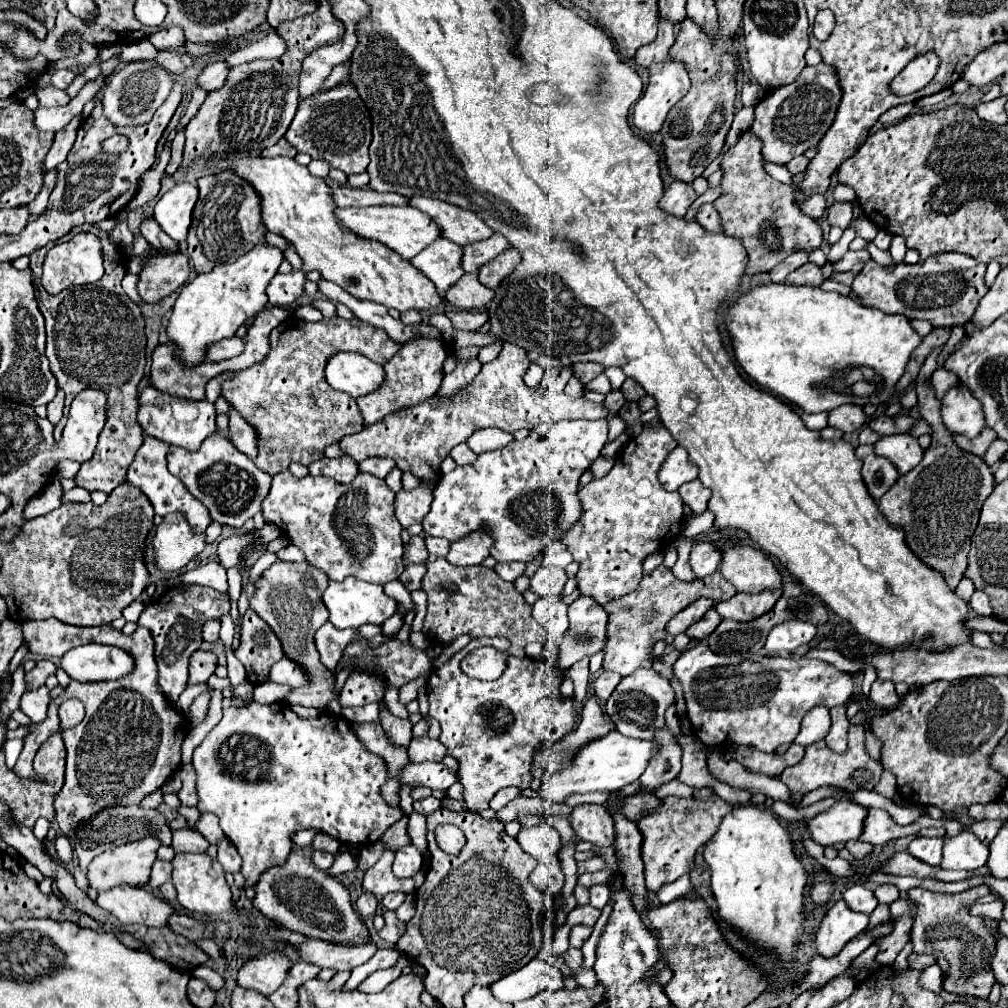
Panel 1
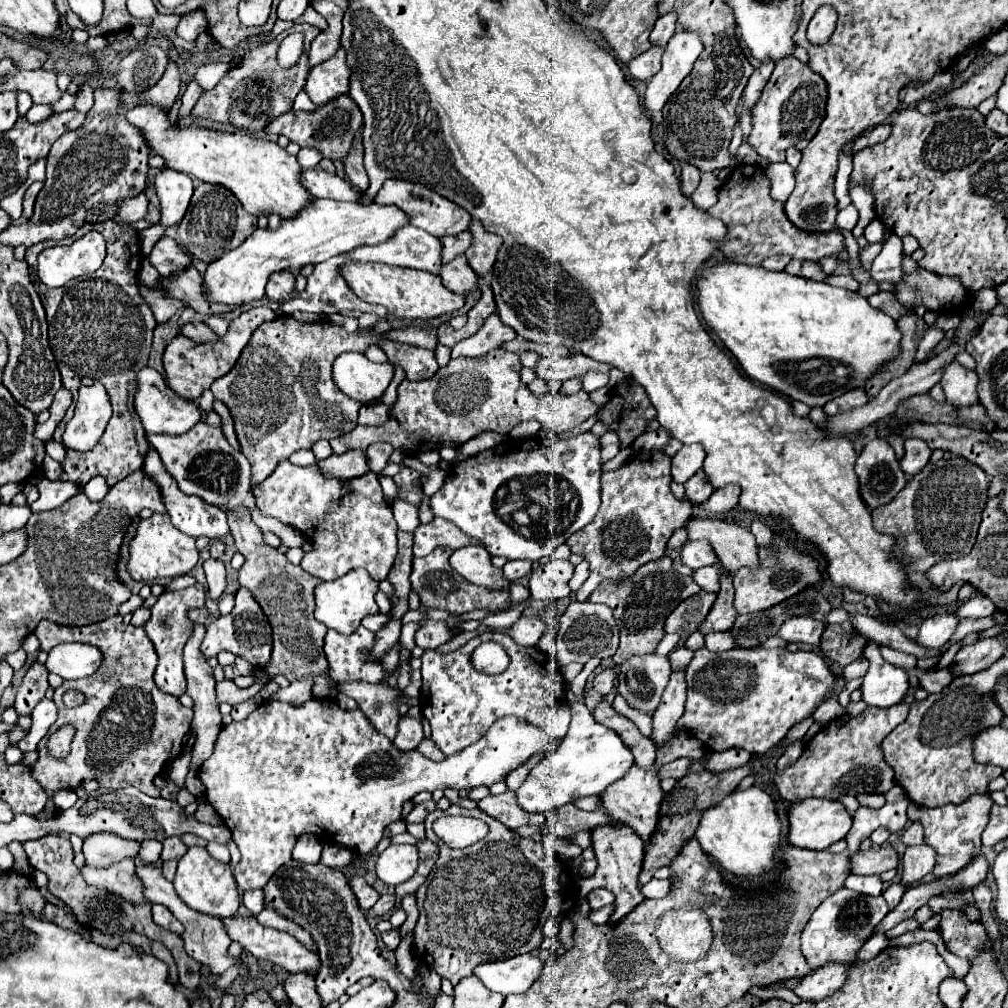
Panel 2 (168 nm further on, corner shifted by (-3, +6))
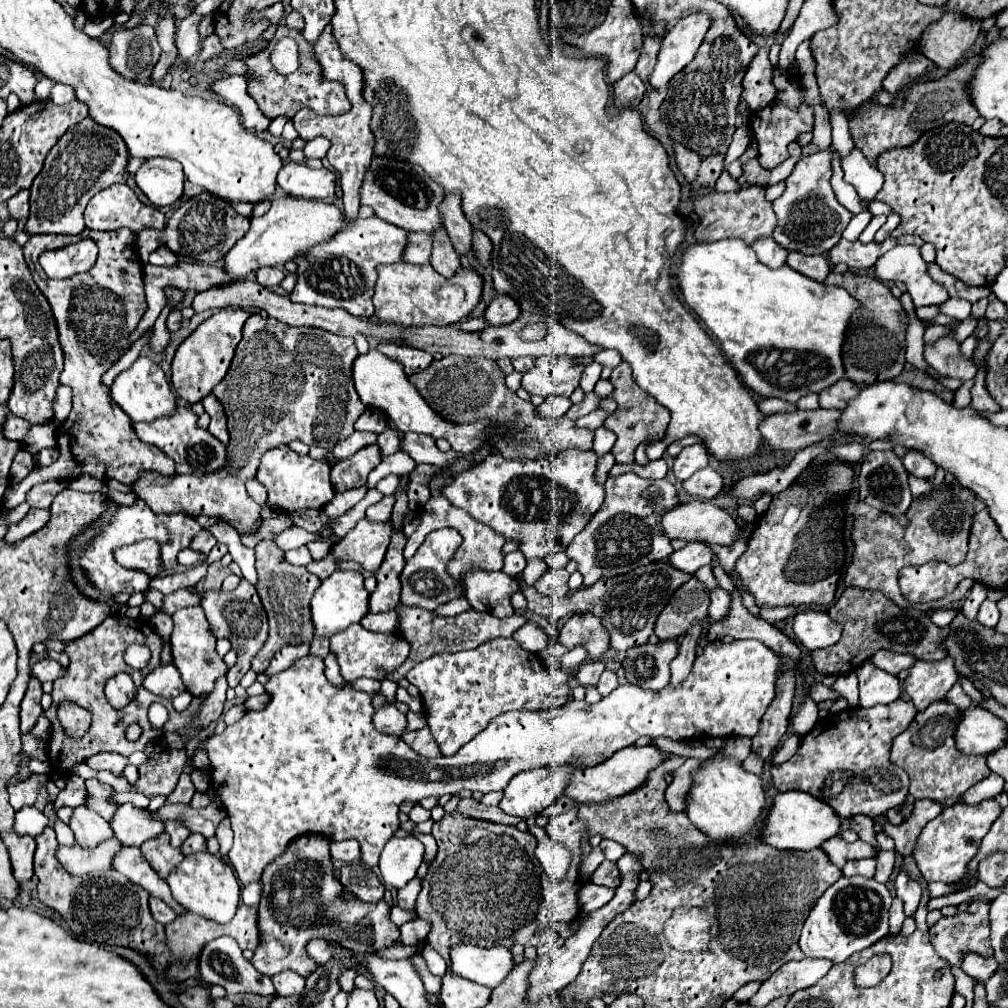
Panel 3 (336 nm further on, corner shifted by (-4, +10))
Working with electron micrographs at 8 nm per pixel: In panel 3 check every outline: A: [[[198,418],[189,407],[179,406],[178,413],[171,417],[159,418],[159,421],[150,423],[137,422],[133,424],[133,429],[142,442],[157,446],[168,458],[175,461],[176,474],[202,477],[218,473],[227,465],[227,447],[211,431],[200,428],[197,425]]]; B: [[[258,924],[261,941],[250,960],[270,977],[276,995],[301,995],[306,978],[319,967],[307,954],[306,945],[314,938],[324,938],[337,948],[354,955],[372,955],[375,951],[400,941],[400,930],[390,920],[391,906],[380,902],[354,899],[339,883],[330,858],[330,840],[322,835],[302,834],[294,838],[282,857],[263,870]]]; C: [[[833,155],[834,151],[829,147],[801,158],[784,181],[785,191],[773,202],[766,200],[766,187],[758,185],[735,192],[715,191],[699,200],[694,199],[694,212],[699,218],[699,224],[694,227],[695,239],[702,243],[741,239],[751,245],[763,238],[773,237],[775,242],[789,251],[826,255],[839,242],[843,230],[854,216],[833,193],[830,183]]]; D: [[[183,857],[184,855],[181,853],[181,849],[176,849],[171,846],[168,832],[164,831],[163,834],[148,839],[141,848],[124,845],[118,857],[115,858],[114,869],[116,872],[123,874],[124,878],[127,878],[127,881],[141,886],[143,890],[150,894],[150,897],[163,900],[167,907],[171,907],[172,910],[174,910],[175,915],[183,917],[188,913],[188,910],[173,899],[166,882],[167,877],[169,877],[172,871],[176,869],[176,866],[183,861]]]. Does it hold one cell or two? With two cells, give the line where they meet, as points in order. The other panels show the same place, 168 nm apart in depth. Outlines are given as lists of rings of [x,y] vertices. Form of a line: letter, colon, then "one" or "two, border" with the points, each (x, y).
A: one
B: two, border (270, 977), (275, 973), (291, 970), (299, 973), (305, 979)
C: two, border (772, 202), (772, 209), (777, 218), (776, 225), (772, 230), (772, 236)
D: two, border (139, 849), (150, 865), (165, 879)

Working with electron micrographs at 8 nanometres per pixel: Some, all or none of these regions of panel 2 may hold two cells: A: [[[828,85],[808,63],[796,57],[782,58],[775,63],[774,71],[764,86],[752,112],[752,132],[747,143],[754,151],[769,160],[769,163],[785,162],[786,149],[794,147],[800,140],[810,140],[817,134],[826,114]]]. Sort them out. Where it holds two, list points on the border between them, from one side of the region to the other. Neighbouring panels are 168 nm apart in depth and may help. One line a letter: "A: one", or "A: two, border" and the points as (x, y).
A: one

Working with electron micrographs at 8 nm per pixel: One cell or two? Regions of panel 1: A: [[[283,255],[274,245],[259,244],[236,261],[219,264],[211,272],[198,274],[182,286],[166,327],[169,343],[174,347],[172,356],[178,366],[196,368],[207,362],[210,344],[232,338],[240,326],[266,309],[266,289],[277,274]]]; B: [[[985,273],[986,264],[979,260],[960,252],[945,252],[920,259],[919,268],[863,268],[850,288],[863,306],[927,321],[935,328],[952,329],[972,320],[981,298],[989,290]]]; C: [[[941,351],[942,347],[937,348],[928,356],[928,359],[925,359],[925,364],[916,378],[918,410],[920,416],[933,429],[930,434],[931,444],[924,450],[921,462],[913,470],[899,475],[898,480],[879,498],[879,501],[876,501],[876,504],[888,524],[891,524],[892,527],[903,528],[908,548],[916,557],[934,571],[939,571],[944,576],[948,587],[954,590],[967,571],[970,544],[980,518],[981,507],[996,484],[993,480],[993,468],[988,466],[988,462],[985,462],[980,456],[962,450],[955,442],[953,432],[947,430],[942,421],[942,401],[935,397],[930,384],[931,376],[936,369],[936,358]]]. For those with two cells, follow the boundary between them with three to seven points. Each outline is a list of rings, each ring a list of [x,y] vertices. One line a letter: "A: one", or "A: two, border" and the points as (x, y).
A: one
B: one
C: one

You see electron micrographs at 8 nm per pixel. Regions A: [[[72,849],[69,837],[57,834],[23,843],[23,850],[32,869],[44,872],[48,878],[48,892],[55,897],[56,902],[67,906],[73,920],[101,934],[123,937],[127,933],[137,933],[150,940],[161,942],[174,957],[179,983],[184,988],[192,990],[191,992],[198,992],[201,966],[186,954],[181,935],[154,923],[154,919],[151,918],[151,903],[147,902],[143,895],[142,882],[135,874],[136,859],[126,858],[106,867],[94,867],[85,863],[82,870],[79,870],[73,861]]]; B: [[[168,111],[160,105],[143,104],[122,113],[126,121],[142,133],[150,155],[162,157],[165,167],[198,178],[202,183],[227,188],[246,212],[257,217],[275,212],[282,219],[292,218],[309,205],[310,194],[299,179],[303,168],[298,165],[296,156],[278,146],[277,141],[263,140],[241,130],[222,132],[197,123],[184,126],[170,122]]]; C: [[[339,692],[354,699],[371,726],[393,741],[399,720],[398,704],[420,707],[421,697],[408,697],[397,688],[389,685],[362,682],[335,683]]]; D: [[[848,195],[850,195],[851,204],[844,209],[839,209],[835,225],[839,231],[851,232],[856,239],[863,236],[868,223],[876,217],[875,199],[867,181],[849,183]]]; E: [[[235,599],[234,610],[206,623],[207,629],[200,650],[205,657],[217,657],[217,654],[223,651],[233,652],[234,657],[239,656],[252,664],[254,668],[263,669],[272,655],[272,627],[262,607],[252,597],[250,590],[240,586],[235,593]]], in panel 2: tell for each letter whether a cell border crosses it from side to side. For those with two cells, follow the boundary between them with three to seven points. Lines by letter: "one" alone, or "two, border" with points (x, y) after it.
A: two, border (81, 870), (83, 879), (89, 885), (107, 889), (135, 904), (146, 901)
B: one
C: one
D: two, border (851, 204), (858, 212), (857, 224), (852, 232)
E: one

